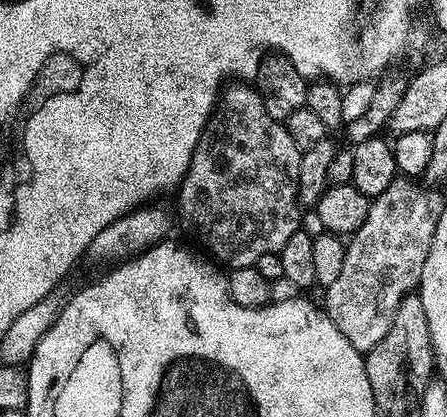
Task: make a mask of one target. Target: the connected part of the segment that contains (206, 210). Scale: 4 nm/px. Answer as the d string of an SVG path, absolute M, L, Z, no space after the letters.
M226 84L220 90L175 195L182 225L214 254L211 255L218 262L223 261L234 269L256 265L260 255L280 253L283 245L303 223L298 187L302 146L291 139L288 128L282 122L270 115L252 84L237 84L241 85Z

